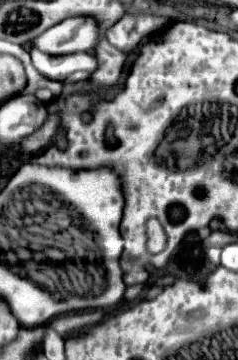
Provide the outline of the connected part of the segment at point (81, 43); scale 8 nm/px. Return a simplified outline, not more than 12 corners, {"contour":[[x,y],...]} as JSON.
{"contour":[[75,16],[43,32],[33,48],[47,54],[93,52],[99,24]]}

